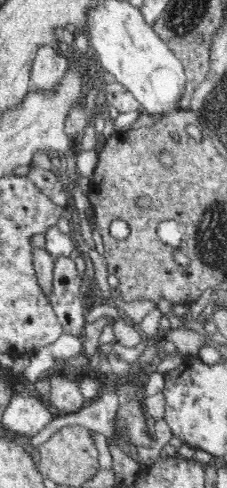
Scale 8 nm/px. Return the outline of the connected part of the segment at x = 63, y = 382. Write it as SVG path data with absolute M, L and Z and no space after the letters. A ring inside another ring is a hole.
M72 374L50 377L51 405L58 413L78 413L86 405L83 393Z

